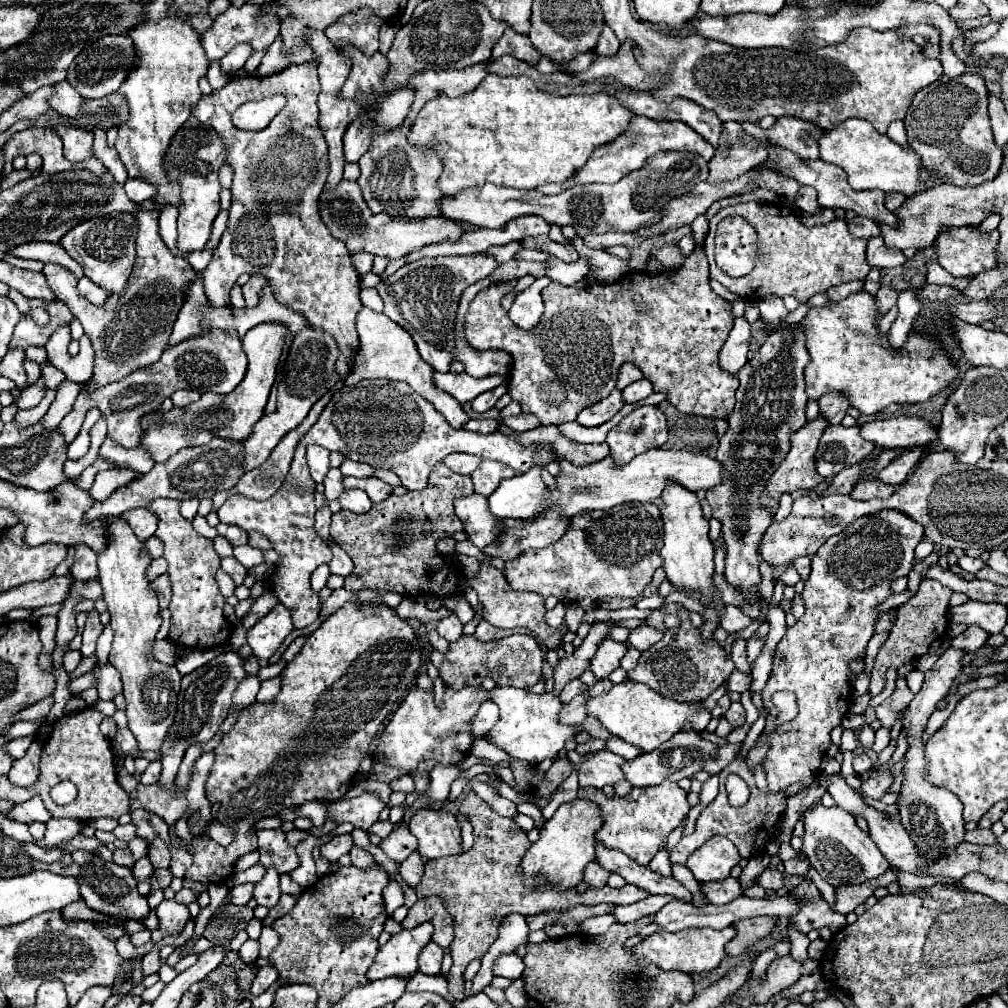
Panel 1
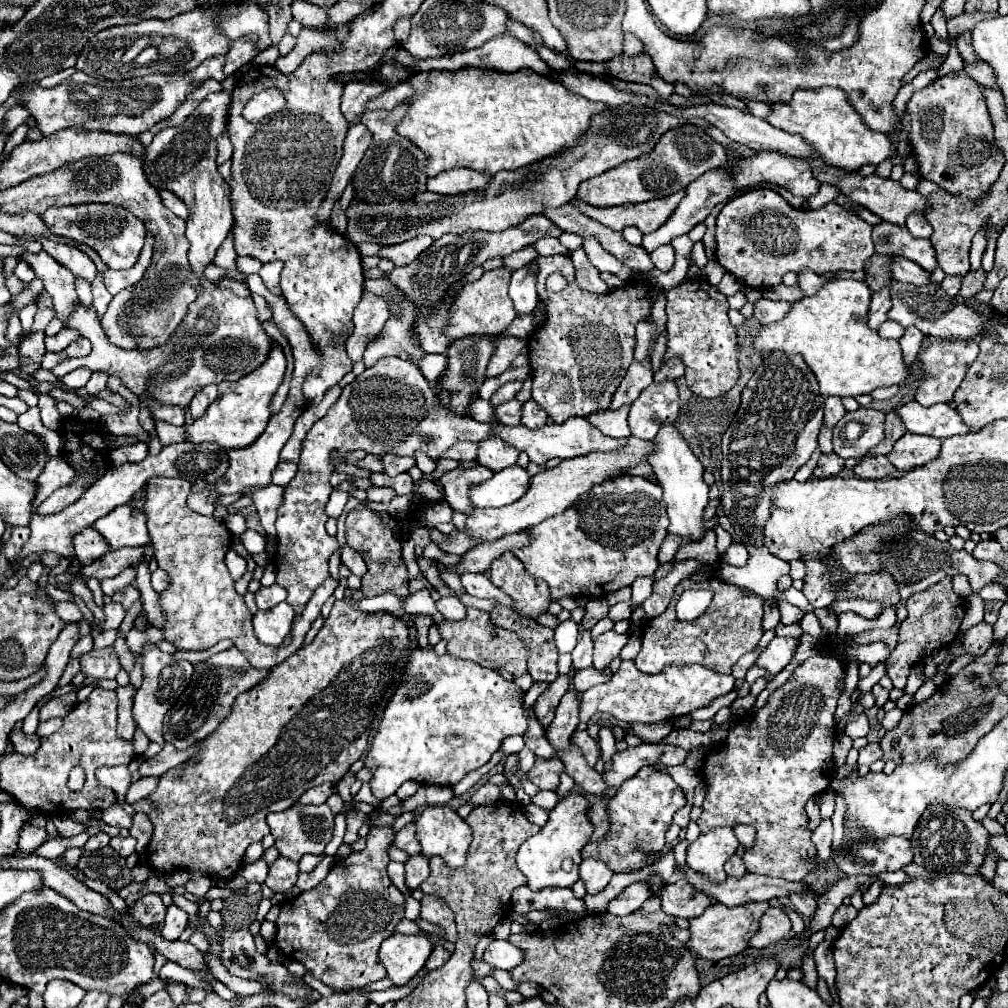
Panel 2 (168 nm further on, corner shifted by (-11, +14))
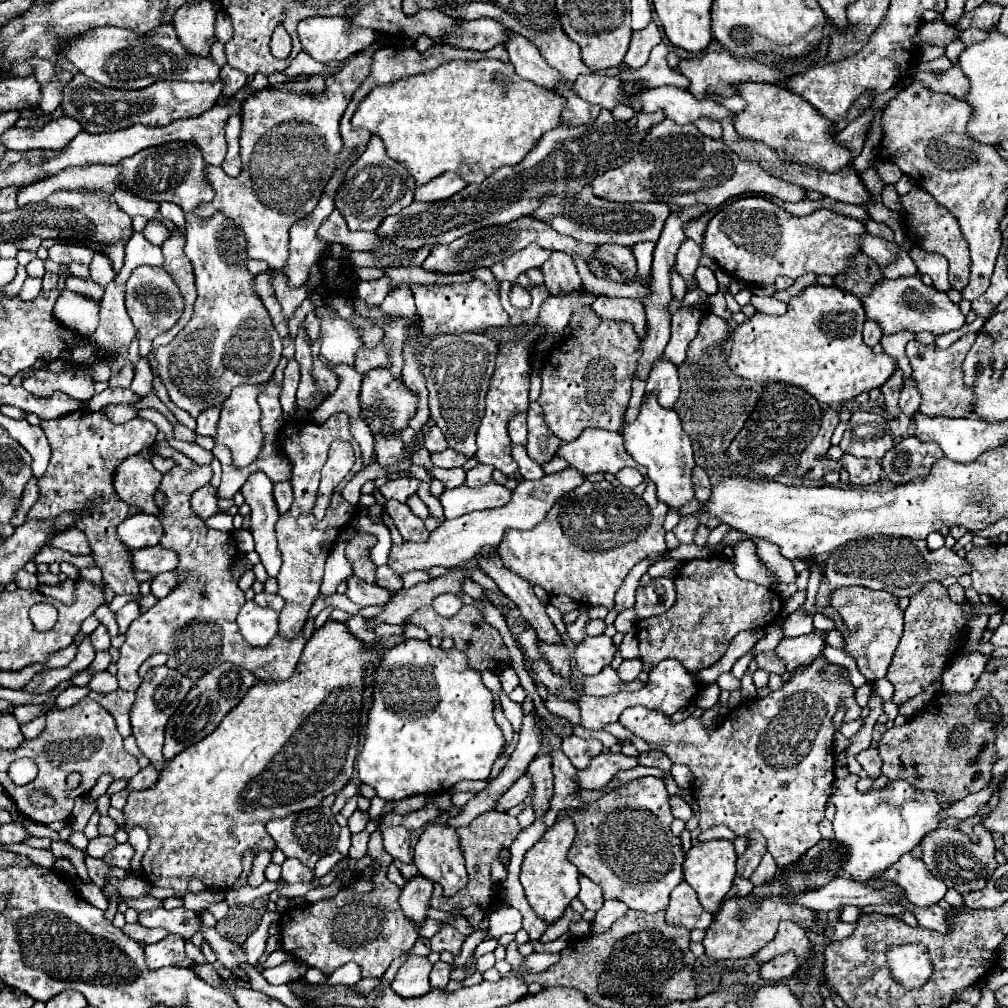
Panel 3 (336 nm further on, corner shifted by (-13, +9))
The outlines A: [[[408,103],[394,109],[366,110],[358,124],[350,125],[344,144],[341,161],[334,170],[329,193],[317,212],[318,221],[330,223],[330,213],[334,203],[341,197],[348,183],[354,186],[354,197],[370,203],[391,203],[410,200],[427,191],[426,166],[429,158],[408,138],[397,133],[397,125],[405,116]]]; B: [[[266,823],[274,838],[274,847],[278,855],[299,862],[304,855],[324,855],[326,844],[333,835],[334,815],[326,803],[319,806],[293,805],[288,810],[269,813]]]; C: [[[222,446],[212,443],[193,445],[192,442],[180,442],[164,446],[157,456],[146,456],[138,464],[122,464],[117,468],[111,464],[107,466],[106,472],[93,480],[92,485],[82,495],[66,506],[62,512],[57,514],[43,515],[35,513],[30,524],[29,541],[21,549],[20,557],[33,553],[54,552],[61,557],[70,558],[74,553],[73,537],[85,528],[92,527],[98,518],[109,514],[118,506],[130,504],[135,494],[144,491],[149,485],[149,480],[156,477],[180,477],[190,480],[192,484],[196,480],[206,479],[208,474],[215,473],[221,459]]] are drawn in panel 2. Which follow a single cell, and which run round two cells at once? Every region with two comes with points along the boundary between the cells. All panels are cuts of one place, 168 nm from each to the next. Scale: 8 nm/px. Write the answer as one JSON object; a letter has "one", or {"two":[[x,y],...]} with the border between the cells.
{"A":{"two":[[360,123],[369,131],[371,141],[364,151],[351,177],[351,181]]},"B":"one","C":"one"}

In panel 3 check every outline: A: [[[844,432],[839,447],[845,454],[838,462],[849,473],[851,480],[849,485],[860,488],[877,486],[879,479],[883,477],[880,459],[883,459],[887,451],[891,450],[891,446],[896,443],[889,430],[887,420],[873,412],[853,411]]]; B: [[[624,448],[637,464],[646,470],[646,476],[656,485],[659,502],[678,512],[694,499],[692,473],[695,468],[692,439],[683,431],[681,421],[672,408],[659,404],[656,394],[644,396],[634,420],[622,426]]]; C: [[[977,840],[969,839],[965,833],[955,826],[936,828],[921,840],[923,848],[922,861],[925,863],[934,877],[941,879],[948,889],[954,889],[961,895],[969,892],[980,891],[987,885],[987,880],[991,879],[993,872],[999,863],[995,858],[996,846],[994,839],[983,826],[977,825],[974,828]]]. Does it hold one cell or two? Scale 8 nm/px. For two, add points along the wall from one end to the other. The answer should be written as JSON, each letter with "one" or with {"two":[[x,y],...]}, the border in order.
{"A":{"two":[[845,454],[862,457],[879,460]]},"B":"one","C":"one"}

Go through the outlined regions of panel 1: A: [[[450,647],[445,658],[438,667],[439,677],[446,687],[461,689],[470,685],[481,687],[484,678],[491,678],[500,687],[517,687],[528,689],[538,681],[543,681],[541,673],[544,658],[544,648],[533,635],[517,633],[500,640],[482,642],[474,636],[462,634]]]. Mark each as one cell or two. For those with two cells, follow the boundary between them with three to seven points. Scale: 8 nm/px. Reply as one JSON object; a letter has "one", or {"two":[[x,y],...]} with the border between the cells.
{"A":"one"}

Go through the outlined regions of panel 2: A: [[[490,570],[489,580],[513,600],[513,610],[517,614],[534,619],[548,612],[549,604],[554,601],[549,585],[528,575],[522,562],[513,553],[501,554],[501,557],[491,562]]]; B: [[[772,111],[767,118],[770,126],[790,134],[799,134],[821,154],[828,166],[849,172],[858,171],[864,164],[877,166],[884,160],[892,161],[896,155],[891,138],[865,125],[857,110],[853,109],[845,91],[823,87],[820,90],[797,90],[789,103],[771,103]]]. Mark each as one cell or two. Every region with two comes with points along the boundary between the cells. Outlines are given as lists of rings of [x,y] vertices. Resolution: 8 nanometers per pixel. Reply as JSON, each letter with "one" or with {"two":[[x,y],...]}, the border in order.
{"A":"one","B":"one"}

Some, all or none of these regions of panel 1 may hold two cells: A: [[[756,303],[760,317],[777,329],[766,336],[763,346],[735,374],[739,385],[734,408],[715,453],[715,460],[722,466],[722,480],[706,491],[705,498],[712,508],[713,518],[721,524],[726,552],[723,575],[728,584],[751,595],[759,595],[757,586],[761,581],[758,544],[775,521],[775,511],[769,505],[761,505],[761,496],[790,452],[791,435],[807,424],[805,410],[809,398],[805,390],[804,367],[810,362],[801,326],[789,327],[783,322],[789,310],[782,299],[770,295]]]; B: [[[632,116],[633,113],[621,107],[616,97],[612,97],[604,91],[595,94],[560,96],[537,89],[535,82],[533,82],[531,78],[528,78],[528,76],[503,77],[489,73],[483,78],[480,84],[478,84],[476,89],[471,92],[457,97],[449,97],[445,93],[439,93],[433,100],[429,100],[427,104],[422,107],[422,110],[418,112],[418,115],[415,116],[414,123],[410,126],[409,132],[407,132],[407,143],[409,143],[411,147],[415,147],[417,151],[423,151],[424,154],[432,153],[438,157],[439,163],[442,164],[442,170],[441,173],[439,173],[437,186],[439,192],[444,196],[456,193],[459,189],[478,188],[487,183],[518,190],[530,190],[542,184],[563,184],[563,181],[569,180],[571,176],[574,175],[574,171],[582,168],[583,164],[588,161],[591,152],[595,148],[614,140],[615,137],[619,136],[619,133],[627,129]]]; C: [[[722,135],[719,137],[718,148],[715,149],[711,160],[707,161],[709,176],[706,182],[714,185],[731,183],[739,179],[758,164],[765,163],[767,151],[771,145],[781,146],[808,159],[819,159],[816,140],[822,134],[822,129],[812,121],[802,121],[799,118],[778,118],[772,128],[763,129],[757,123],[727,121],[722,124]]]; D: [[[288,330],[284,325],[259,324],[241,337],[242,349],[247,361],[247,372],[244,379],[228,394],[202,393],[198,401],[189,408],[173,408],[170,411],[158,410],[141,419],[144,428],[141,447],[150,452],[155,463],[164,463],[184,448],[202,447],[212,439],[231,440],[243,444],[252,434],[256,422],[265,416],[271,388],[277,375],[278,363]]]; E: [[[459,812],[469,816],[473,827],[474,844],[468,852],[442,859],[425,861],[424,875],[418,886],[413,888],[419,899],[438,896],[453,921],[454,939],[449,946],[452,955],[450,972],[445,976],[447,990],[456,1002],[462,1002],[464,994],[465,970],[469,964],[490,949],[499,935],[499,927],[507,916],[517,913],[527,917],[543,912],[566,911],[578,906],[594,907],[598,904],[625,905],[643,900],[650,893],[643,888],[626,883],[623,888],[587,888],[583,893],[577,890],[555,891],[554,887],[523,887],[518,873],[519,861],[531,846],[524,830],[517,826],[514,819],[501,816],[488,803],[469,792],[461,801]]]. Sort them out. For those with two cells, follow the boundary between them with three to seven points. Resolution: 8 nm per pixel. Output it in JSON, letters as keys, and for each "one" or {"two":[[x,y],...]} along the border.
{"A":"one","B":"one","C":{"two":[[740,123],[741,127],[754,138],[767,140],[771,144]]},"D":"one","E":"one"}

